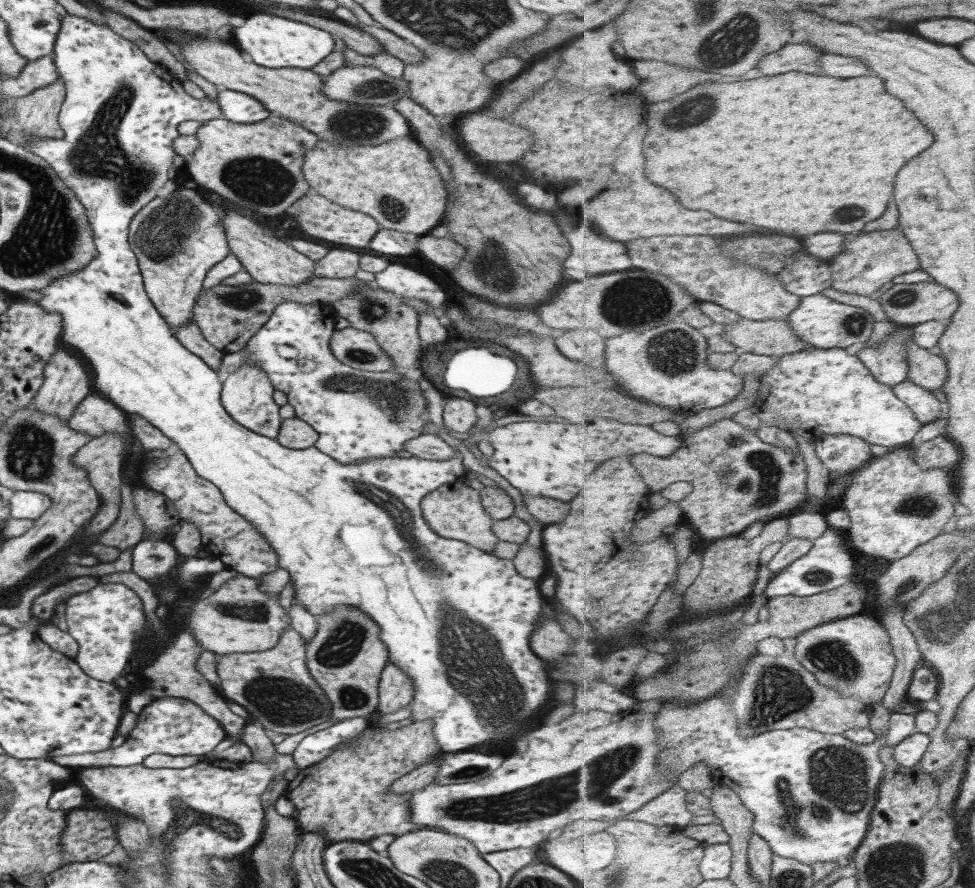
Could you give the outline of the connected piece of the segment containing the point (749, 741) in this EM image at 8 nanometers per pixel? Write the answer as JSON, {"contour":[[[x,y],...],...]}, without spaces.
{"contour":[[[719,696],[708,698],[697,704],[689,704],[685,707],[663,709],[658,716],[659,718],[656,724],[659,733],[661,733],[659,739],[662,740],[663,747],[665,747],[665,750],[662,750],[662,774],[668,774],[668,781],[673,782],[673,786],[678,785],[679,778],[681,778],[683,772],[687,772],[689,768],[693,768],[697,763],[705,763],[711,770],[714,779],[735,790],[737,795],[739,795],[744,802],[744,805],[753,811],[753,814],[755,814],[754,832],[762,836],[771,845],[774,854],[797,860],[807,866],[818,865],[819,863],[837,862],[837,860],[841,860],[841,858],[847,858],[849,861],[852,860],[853,855],[862,845],[864,837],[870,832],[872,813],[874,812],[875,805],[878,803],[879,784],[881,784],[881,780],[884,779],[883,770],[885,770],[885,763],[882,762],[883,746],[896,746],[903,742],[903,740],[917,733],[917,724],[915,724],[917,723],[916,713],[904,714],[893,712],[889,722],[889,733],[887,733],[885,737],[877,738],[873,744],[855,743],[849,740],[849,738],[846,738],[844,734],[824,734],[823,732],[817,732],[817,730],[811,730],[811,728],[771,730],[771,732],[763,732],[763,734],[757,734],[757,736],[751,736],[751,738],[743,738],[741,734],[739,734],[739,722],[737,722],[737,715],[734,713],[734,702],[733,704],[728,703],[727,699]]]}

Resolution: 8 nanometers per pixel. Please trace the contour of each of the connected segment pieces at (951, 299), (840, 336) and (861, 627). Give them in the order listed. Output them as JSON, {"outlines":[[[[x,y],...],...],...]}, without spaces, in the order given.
{"outlines":[[[[921,282],[918,284],[897,284],[878,299],[881,308],[888,320],[899,324],[899,326],[922,325],[929,321],[945,321],[954,318],[959,309],[959,295],[937,282]]],[[[821,294],[802,297],[799,309],[793,311],[787,322],[799,335],[799,338],[802,338],[812,348],[825,350],[849,348],[857,342],[868,342],[874,333],[876,323],[867,310],[849,306],[849,304],[841,304],[841,302],[836,302]]],[[[857,614],[800,634],[796,657],[821,684],[836,688],[843,696],[858,696],[869,707],[874,707],[886,697],[898,665],[891,639],[881,619]]]]}

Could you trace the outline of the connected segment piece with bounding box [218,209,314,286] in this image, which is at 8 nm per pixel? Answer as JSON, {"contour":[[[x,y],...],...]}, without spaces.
{"contour":[[[220,210],[221,218],[218,224],[222,226],[222,232],[229,248],[229,253],[242,265],[250,278],[271,286],[299,286],[313,278],[314,262],[299,254],[288,245],[287,241],[281,241],[265,226],[261,226],[257,220],[237,212],[237,210]]]}

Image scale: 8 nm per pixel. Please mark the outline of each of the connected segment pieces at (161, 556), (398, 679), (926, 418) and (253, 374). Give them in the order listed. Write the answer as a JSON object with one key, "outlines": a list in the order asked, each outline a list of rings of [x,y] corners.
{"outlines":[[[[140,540],[133,546],[131,553],[131,572],[141,576],[143,580],[151,580],[151,576],[163,574],[175,564],[177,554],[166,543],[167,540]]],[[[387,661],[378,682],[376,713],[389,714],[408,706],[413,696],[412,680],[394,664]]],[[[905,380],[902,384],[895,386],[894,393],[915,411],[917,418],[923,424],[936,421],[945,415],[944,404],[937,400],[937,396],[933,392],[913,384],[911,380]]],[[[246,358],[239,369],[224,377],[220,403],[237,424],[252,430],[255,434],[274,439],[280,430],[282,418],[278,415],[278,406],[272,401],[272,392],[273,386],[269,383],[267,375],[254,362],[248,362]]]]}

